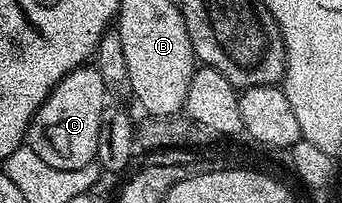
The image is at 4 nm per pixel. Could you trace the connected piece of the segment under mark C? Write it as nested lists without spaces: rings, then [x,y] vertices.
[[[85,63],[70,71],[50,91],[28,123],[26,143],[50,167],[77,169],[93,164],[98,151],[98,131],[106,112],[104,80],[98,70]]]

